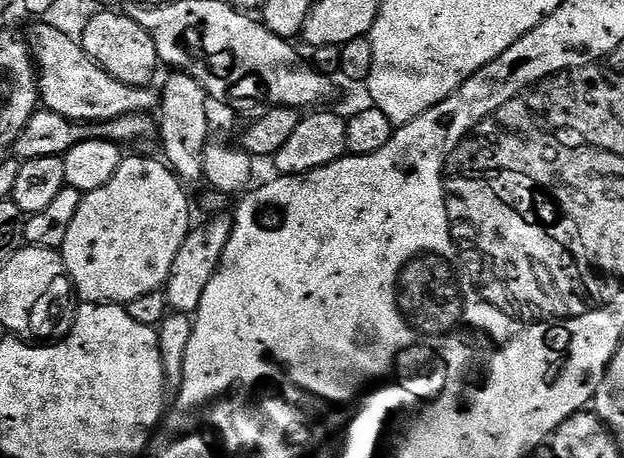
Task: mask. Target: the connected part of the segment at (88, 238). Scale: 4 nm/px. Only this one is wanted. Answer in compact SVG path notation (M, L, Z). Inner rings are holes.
M132 156L129 160L128 157L121 159L114 178L110 178L110 182L106 182L106 186L102 186L93 192L83 193L78 206L78 214L74 214L74 222L70 222L70 230L66 233L66 242L62 249L68 277L72 279L75 295L81 301L89 304L123 304L126 306L134 298L142 298L150 292L163 289L168 282L170 266L174 266L174 258L178 258L178 250L182 250L182 242L186 242L189 231L194 224L194 221L192 221L192 208L188 205L188 196L184 193L183 187L185 188L185 185L180 177L168 167L163 159L151 160L148 156Z

